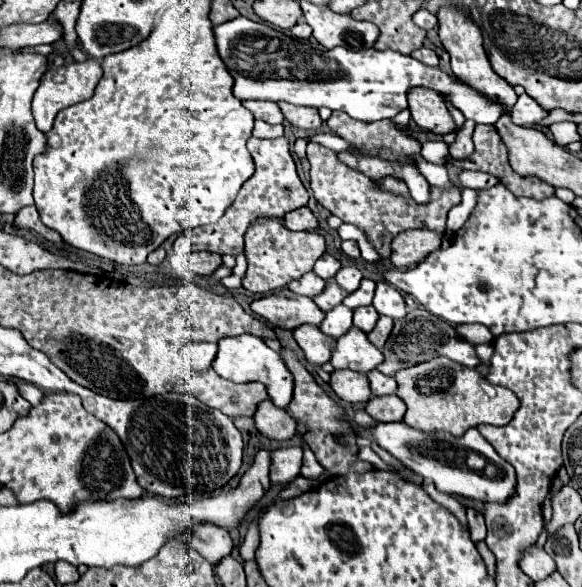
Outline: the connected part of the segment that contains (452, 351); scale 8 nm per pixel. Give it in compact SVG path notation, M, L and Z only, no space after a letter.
M414 308L404 318L394 320L394 330L392 330L390 338L386 340L382 354L384 354L384 362L378 366L378 370L382 370L386 376L394 376L402 368L410 368L418 362L426 362L436 356L446 356L446 358L456 360L456 362L470 366L470 368L476 368L482 364L474 346L456 336L454 326L446 324L444 320L438 320L438 316L430 314L424 308Z

